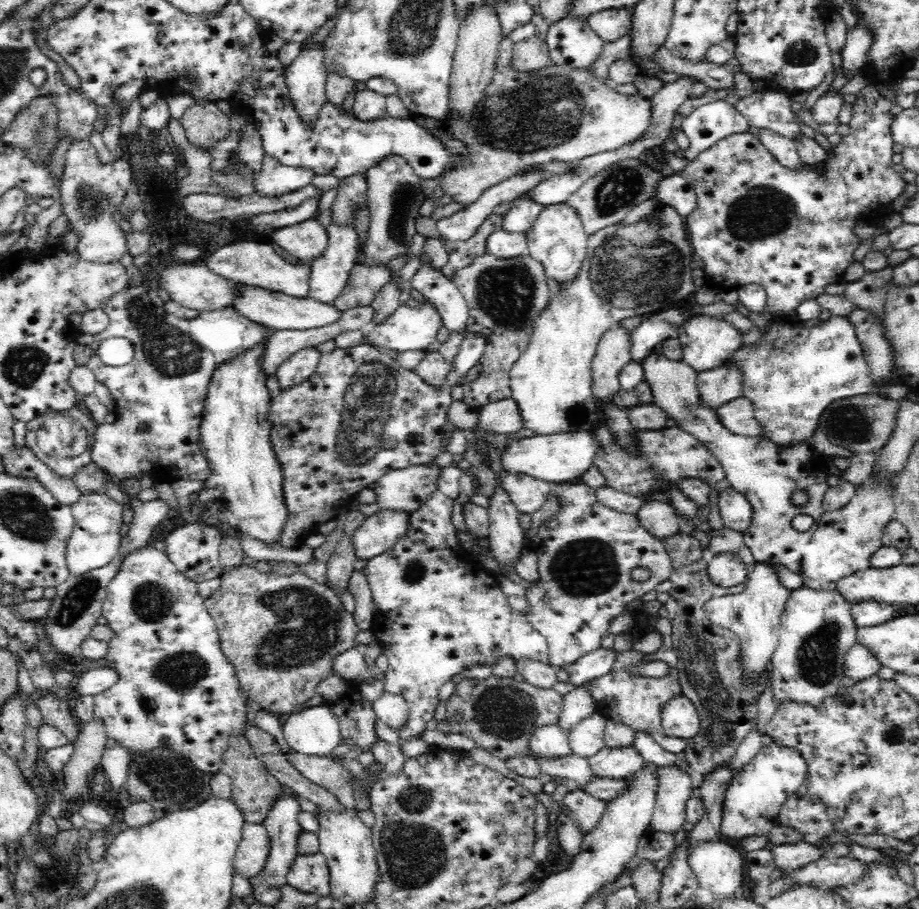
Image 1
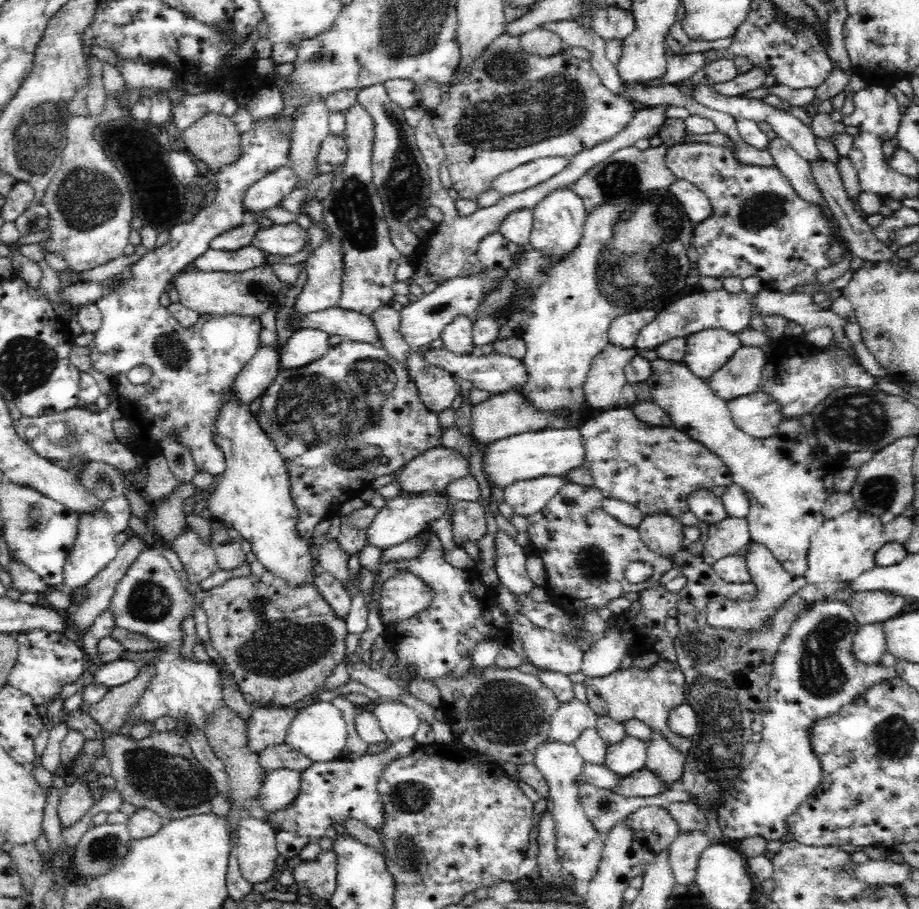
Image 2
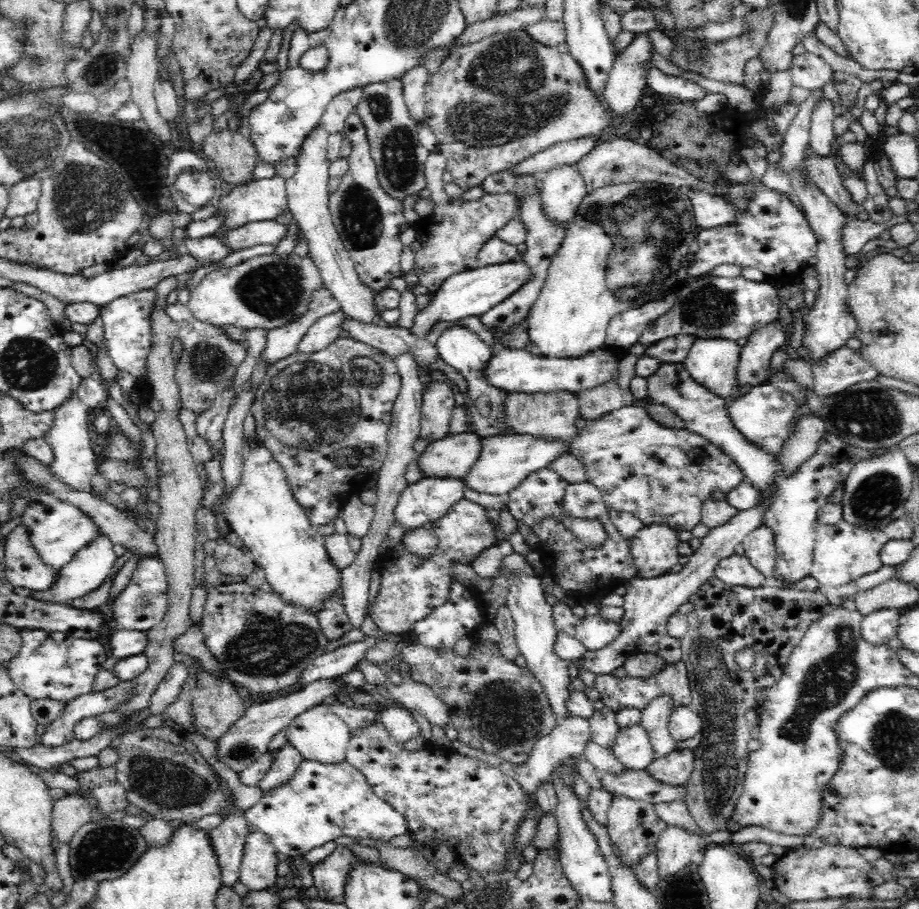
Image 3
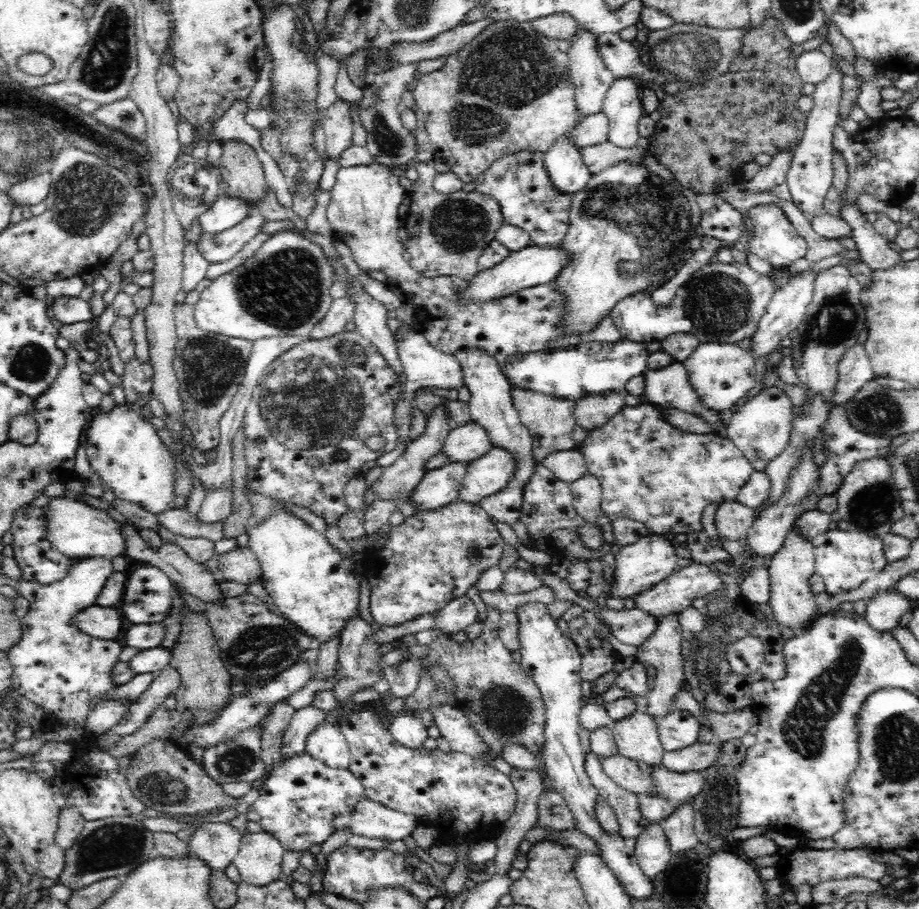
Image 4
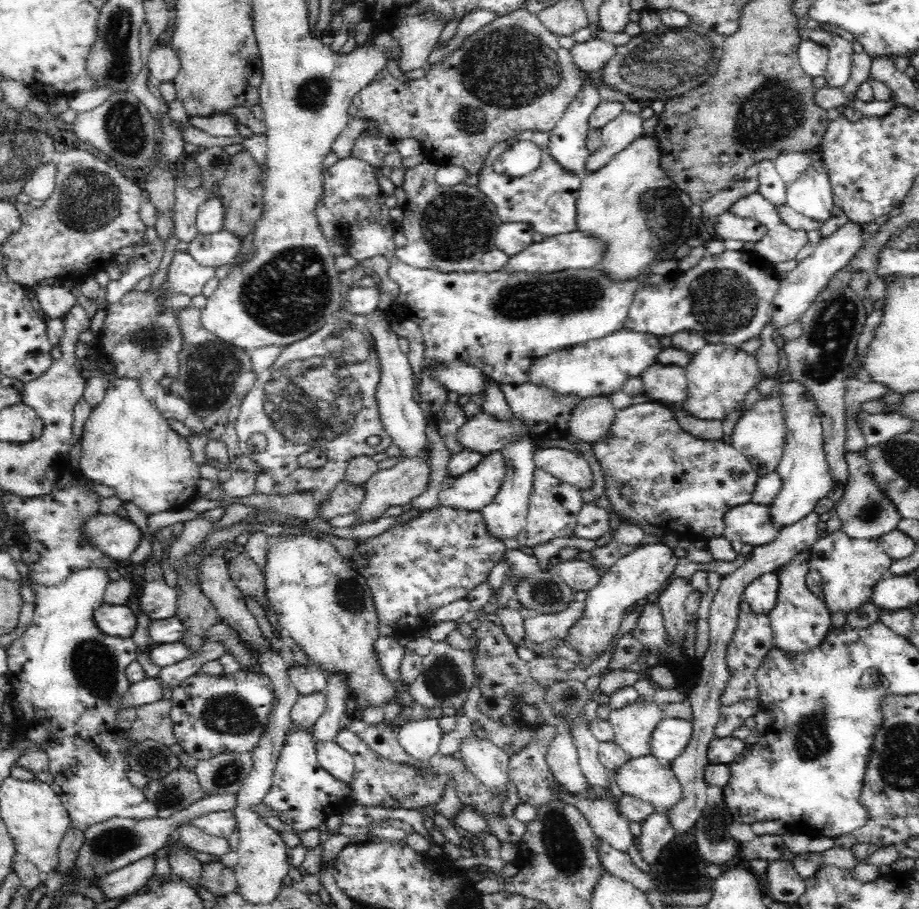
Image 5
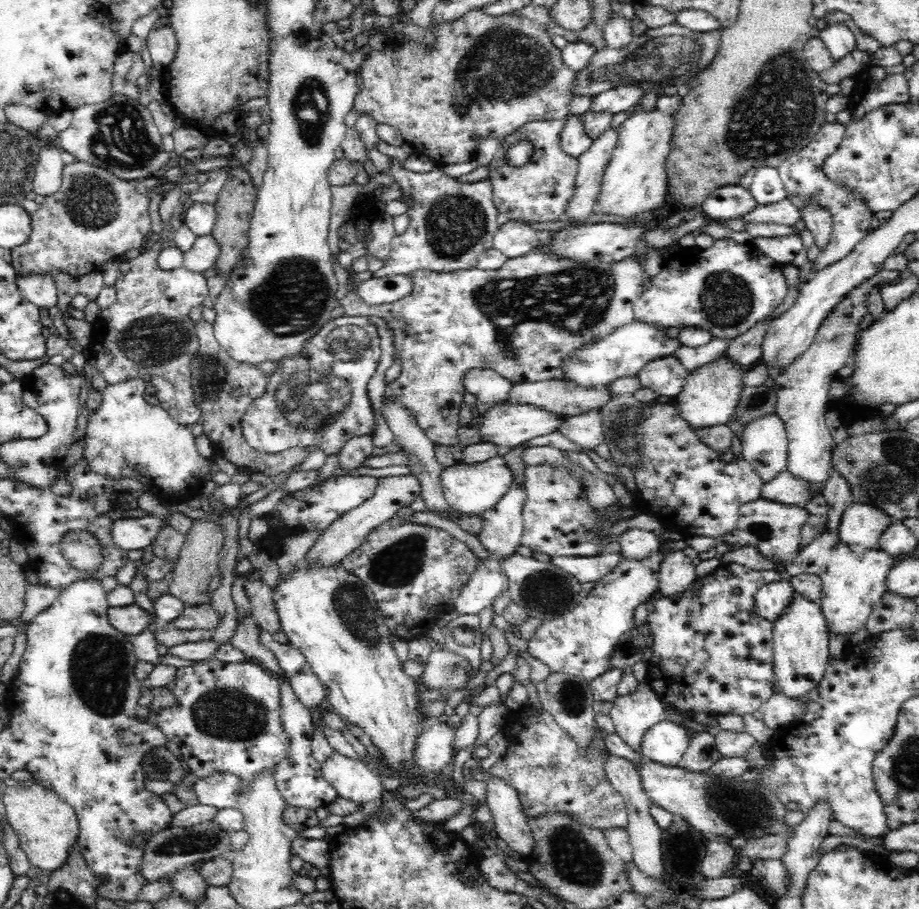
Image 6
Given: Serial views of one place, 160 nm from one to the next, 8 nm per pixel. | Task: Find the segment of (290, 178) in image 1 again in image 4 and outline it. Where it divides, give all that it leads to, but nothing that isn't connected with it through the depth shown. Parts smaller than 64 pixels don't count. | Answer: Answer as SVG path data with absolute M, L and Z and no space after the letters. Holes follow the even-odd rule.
M268 186L264 194L254 202L248 202L245 198L220 195L199 216L203 232L210 234L224 232L242 222L248 215L251 215L252 211L259 212L260 202L264 199L267 190Z

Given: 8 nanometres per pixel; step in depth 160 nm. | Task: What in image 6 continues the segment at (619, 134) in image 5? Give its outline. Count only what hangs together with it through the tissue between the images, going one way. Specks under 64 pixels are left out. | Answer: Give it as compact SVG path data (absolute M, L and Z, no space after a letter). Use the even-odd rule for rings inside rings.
M609 127L593 141L582 156L577 158L579 163L574 192L568 199L563 217L559 218L556 226L545 227L543 241L528 254L523 254L517 259L508 259L498 270L482 270L476 266L468 270L441 273L431 270L408 272L406 275L414 281L414 288L410 294L390 304L370 305L364 302L358 293L346 293L341 299L340 305L346 315L377 316L385 320L390 331L394 333L395 352L400 358L402 372L396 380L392 380L385 387L384 401L400 401L406 409L412 411L418 426L435 445L460 448L459 416L465 408L464 395L467 393L463 378L471 369L492 370L513 384L561 380L561 363L565 357L636 320L633 302L639 297L646 280L640 255L622 259L620 262L605 263L598 259L556 259L548 255L548 251L544 249L544 245L556 231L601 220L594 206L598 202L602 176L616 143L618 130Z

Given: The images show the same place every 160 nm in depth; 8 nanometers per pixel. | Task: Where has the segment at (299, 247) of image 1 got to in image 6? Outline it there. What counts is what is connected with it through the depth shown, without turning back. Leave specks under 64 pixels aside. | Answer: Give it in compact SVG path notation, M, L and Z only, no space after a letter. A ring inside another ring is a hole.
M211 234L198 236L191 249L183 254L183 267L186 270L202 273L214 266L219 252L219 244Z

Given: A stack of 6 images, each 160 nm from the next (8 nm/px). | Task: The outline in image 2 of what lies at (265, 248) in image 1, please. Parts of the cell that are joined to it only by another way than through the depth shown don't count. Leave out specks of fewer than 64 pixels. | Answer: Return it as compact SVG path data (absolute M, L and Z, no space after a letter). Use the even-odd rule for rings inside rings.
M255 246L224 252L209 248L192 263L200 272L244 272L250 268L267 265L267 253Z

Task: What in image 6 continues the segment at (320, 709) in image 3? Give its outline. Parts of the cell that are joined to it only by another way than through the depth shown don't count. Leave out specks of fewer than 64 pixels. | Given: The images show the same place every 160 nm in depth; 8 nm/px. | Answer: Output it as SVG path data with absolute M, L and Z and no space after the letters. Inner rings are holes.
M332 754L321 764L323 777L336 789L337 796L352 802L372 802L381 798L383 791L380 777L374 774L365 760Z

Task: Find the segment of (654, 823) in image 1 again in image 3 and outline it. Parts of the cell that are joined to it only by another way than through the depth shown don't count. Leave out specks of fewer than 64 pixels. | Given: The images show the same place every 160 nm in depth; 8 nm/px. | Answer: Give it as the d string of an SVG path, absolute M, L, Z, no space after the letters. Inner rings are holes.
M663 694L650 701L649 705L641 710L641 723L648 731L656 759L677 749L676 741L668 728L669 718L675 707L670 695Z

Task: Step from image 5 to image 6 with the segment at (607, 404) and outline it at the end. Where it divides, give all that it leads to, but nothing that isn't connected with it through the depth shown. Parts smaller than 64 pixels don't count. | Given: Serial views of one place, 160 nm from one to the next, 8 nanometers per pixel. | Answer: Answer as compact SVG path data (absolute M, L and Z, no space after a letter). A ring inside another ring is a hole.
M600 410L568 417L559 426L559 431L584 450L594 450L603 442Z

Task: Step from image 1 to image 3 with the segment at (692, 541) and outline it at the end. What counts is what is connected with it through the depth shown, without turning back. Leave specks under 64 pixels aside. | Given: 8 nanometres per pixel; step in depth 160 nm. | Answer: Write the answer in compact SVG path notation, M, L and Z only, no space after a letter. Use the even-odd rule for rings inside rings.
M883 564L876 572L844 586L820 586L812 591L783 588L772 583L758 587L729 585L718 577L711 576L687 599L694 604L694 610L687 614L687 631L681 638L681 660L688 669L690 679L690 707L702 717L702 742L694 750L694 767L686 782L684 801L702 831L727 831L727 823L734 813L735 803L742 794L742 784L751 753L746 748L752 729L750 722L746 721L746 712L756 707L759 691L766 690L782 678L783 666L810 623L830 612L832 607L841 606L844 600L854 600L858 592L870 590L890 580L894 571L895 566ZM748 647L753 650L753 665L747 669L740 668L736 654Z

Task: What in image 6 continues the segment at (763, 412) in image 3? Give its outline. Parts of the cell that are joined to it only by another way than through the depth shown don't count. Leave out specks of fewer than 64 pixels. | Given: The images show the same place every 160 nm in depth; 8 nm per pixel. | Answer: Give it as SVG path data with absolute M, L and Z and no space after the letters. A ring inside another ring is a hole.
M768 414L744 425L742 455L764 483L787 471L788 433L778 414Z

